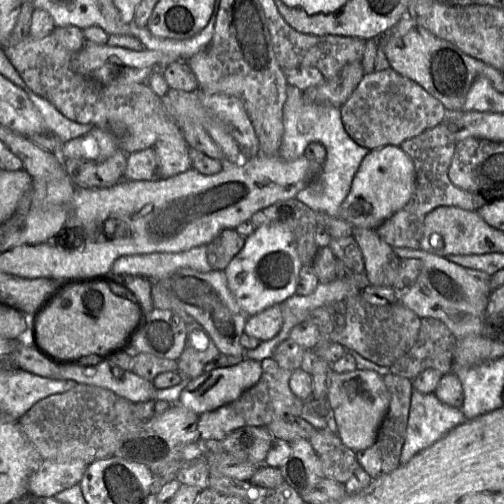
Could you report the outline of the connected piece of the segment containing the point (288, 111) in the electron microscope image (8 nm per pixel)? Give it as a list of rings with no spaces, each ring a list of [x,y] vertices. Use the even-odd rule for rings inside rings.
[[[289,84],[286,95],[279,157],[285,161],[294,161],[304,155],[306,147],[312,142],[321,143],[326,148],[326,158],[318,180],[300,191],[295,199],[306,204],[315,213],[338,217],[340,206],[350,191],[353,178],[370,150],[359,146],[347,134],[342,123],[340,107],[310,103],[305,100],[303,91]]]

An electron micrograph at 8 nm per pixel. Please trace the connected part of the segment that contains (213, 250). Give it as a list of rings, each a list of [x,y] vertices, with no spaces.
[[[227,229],[206,245],[207,260],[212,269],[226,270],[231,260],[243,249],[246,238],[234,229]]]

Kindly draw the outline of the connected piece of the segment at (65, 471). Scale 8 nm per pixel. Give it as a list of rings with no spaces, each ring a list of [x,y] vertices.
[[[42,459],[38,468],[29,476],[28,493],[41,498],[54,497],[79,484],[87,465],[80,459],[66,462]]]

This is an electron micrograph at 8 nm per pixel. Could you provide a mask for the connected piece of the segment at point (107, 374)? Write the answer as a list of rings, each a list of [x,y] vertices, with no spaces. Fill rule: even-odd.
[[[111,360],[84,366],[64,366],[48,361],[59,367],[60,380],[73,380],[104,388],[134,403],[148,402],[155,398],[156,389],[150,381],[132,371],[124,371],[111,363]]]

